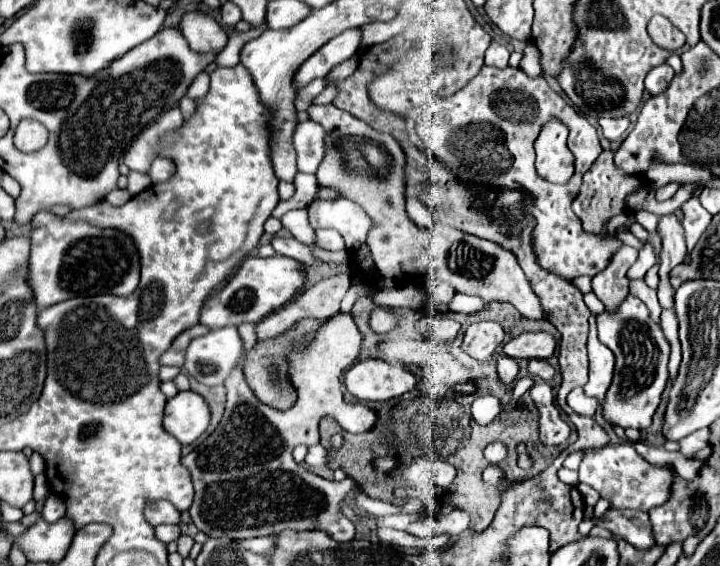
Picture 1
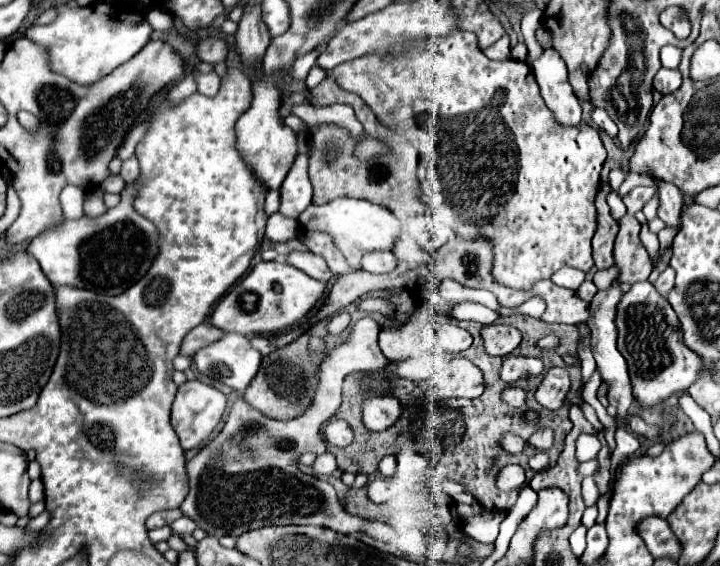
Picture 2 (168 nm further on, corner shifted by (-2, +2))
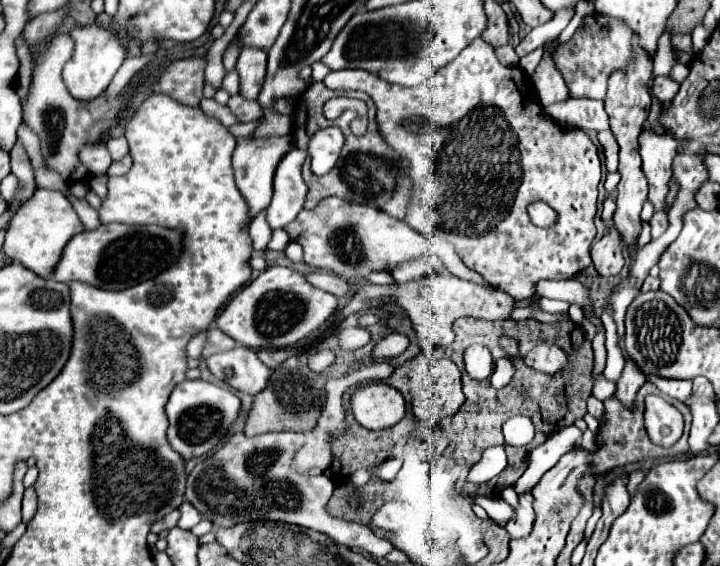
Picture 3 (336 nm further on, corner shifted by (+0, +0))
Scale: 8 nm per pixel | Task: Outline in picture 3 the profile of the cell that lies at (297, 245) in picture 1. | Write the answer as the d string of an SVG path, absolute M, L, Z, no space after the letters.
M315 269L313 273L307 273L305 279L307 279L311 285L315 285L315 287L327 291L327 293L333 293L333 295L337 295L337 297L345 297L345 295L349 293L349 283L347 283L345 279L341 279L339 275L321 271L321 269Z

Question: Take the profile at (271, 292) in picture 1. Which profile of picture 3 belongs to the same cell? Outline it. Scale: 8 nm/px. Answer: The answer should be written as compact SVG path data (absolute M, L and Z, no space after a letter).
M267 267L257 279L243 287L217 317L217 327L237 343L253 349L291 347L319 329L337 309L339 299L305 281L301 273L289 267Z

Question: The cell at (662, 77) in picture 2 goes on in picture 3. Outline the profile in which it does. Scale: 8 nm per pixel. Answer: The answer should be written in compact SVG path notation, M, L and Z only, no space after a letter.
M655 77L655 79L653 79L651 93L653 93L659 101L669 103L669 101L677 95L679 87L681 87L681 85L679 85L677 81L673 81L671 77Z

